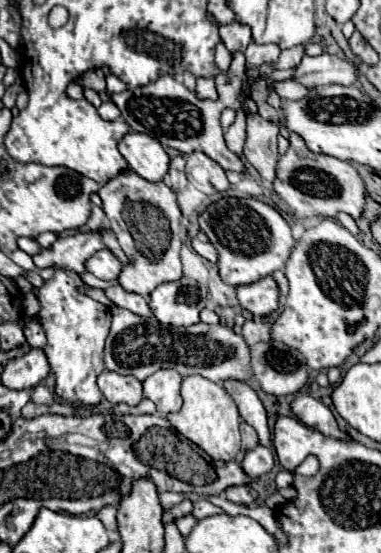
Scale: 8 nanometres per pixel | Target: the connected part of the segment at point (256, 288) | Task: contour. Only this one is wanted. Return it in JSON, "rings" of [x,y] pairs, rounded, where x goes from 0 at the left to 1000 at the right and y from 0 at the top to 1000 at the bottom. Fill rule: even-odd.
{"rings":[[[688,501],[677,512],[625,515],[619,537],[635,559],[667,570],[709,570],[730,559],[730,515],[714,501]]]}

